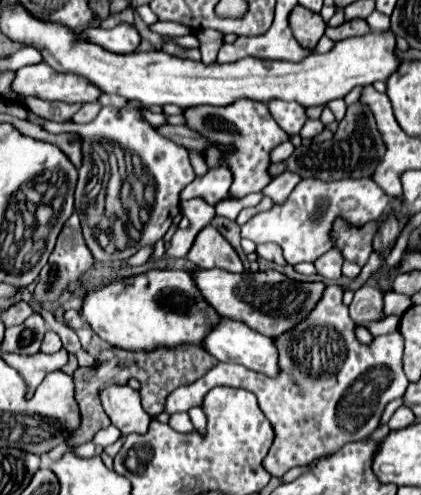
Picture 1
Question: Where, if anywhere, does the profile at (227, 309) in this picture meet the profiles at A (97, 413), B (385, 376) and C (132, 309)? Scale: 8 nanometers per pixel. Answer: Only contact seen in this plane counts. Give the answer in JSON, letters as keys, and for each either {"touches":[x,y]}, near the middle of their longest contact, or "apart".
{"A":"apart","B":{"touches":[303,318]},"C":{"touches":[203,295]}}

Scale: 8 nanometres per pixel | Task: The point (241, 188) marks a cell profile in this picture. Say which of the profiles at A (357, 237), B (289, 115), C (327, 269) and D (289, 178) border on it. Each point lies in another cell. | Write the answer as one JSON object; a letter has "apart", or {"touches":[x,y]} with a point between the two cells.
{"A":"apart","B":{"touches":[275,121]},"C":"apart","D":{"touches":[266,184]}}

